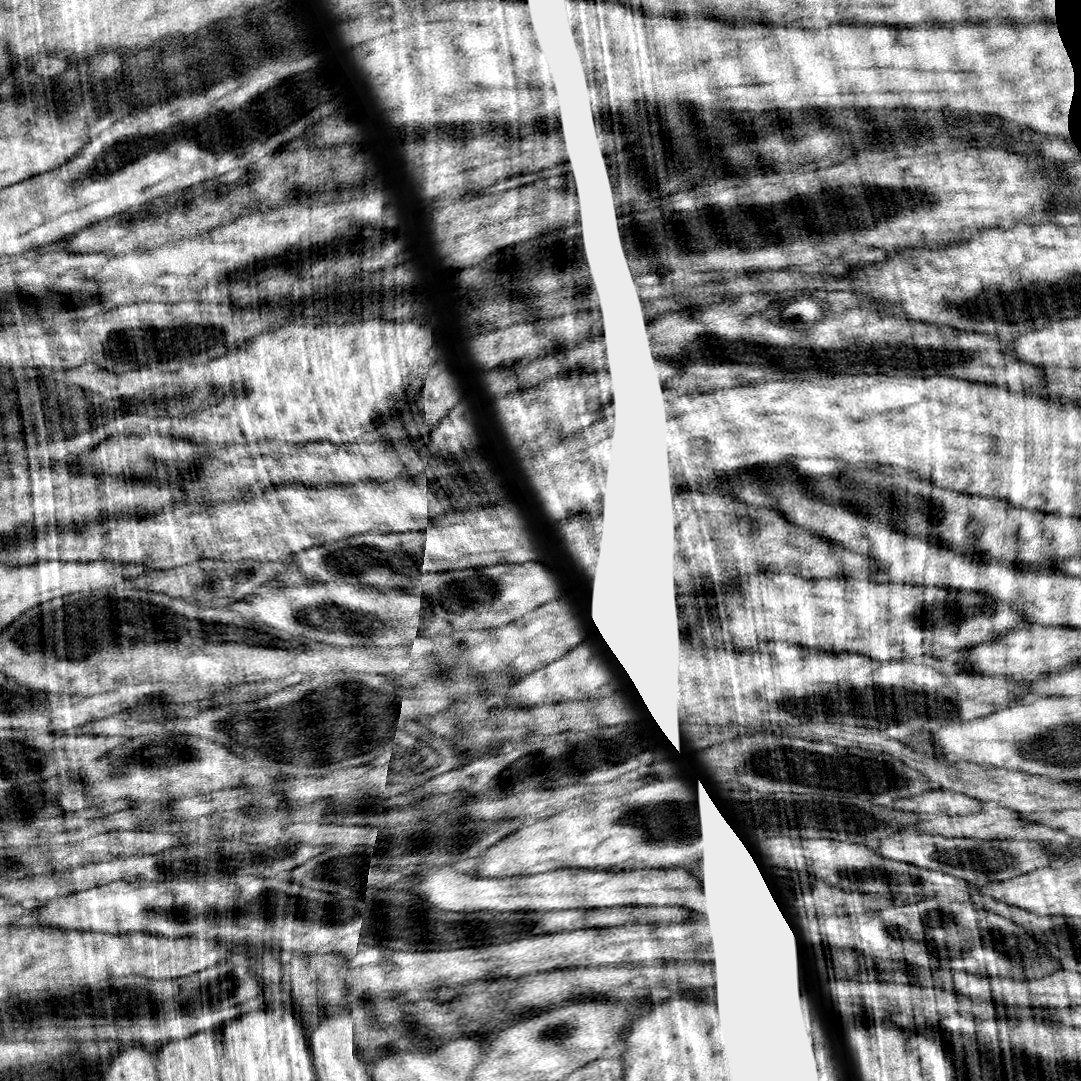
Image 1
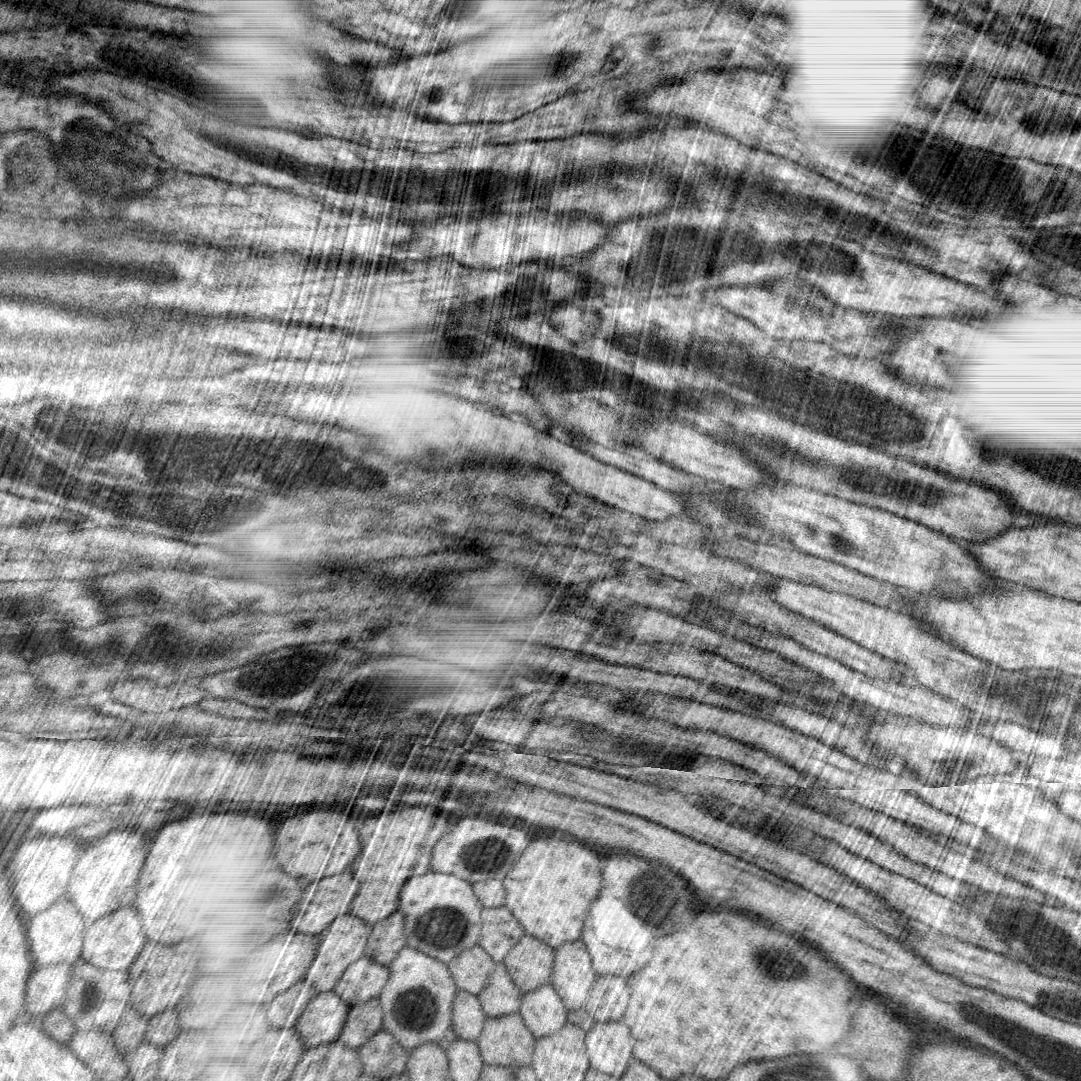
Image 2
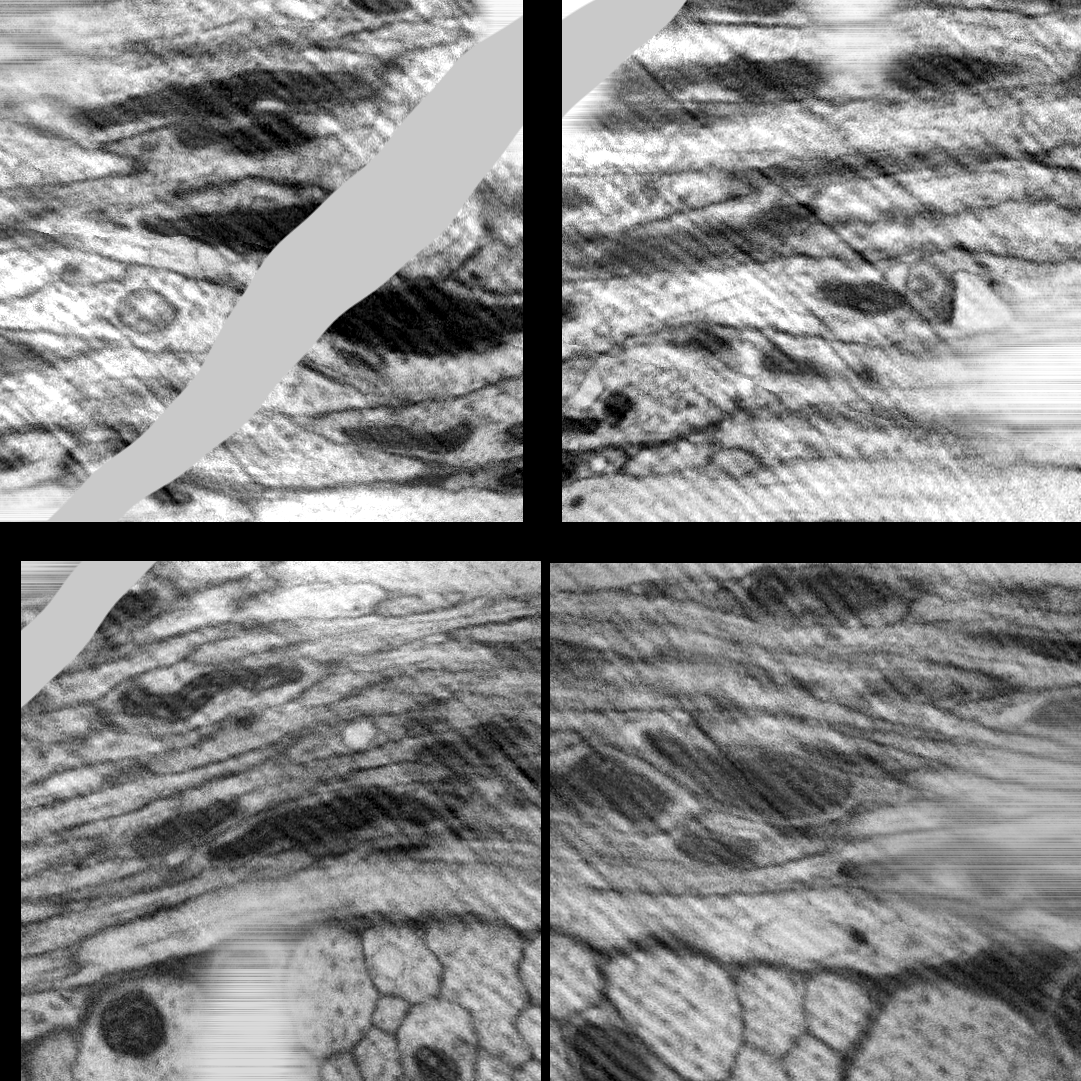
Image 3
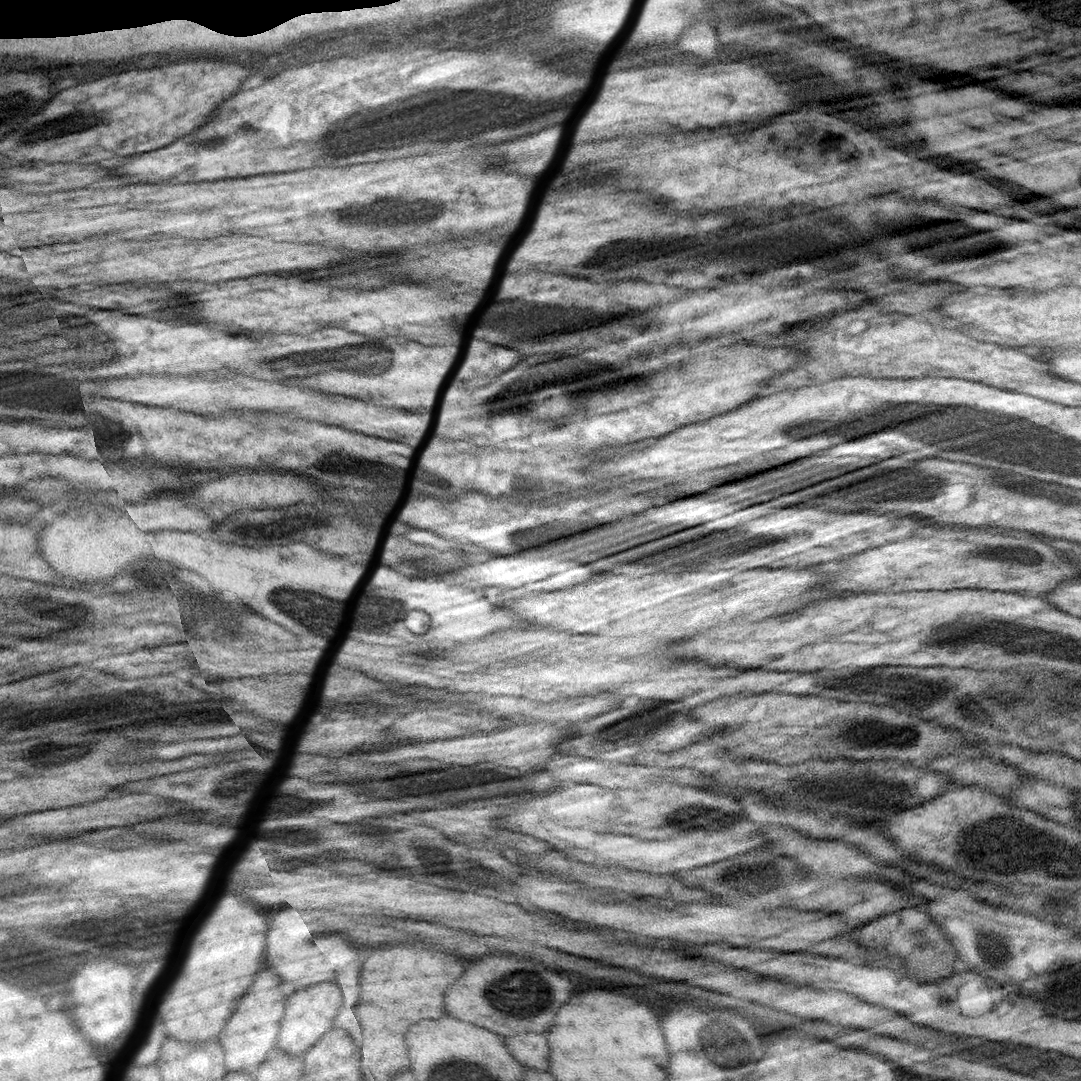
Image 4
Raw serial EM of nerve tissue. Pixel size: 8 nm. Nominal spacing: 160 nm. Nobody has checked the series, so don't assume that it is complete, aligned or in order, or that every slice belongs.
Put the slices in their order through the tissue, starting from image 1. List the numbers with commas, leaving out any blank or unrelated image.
1, 4, 2, 3

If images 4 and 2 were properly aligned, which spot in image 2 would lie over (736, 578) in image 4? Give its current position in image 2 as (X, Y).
(810, 502)

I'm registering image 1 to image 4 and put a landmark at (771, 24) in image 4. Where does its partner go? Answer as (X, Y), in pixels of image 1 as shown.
(715, 44)

